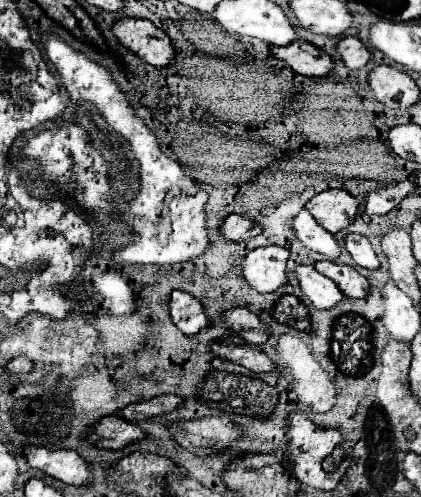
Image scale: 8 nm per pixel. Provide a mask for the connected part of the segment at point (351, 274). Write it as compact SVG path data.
M319 261L319 263L315 263L315 269L321 275L327 275L329 279L333 279L339 287L343 287L345 295L351 299L363 299L369 295L367 277L363 277L355 267L337 265L331 261Z

